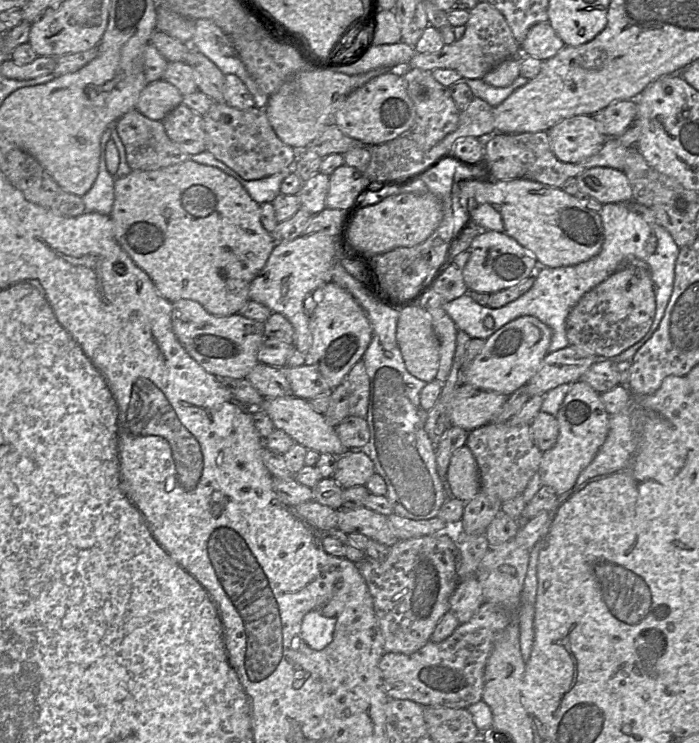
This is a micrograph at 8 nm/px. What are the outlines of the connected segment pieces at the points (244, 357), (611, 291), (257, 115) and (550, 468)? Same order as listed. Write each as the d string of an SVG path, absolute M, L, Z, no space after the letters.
M188 299L172 303L171 318L178 341L208 373L216 377L242 379L259 363L258 350L267 338L264 322L241 314L225 317L212 315L200 303Z
M629 259L571 309L566 318L566 336L570 345L583 351L599 357L615 357L646 335L655 310L655 286L648 264L639 259Z
M213 102L202 115L206 150L245 180L258 180L294 165L298 151L279 139L271 127L265 109L240 110L226 103Z
M578 380L565 396L555 417L559 423L558 439L553 448L543 452L538 472L542 484L552 487L561 496L574 487L580 473L592 462L605 442L610 415L600 394L585 381Z

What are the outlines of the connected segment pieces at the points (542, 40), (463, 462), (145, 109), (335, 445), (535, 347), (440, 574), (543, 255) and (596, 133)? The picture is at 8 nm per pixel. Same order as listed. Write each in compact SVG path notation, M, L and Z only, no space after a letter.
M540 22L532 26L520 44L521 54L545 61L565 47L550 23Z
M466 446L454 451L445 475L448 495L467 503L480 492L480 474L477 461Z
M164 80L148 83L141 91L136 109L145 117L162 121L168 113L182 103L183 95Z
M285 395L275 398L264 398L260 409L264 410L271 418L276 429L283 430L295 443L299 443L308 450L313 449L321 453L329 453L340 456L346 450L341 443L335 427L331 426L324 415L316 412L308 400L294 395Z
M521 316L485 340L481 352L463 371L463 384L509 396L526 385L549 353L551 329L534 316Z
M435 534L399 540L389 547L385 560L365 557L357 564L373 599L374 611L386 652L412 654L422 648L436 625L450 610L450 597L456 589L459 550L448 534Z
M485 175L481 179L458 182L461 204L481 230L504 233L515 239L538 262L540 267L558 268L588 261L596 256L604 242L604 229L598 213L588 209L575 196L529 179L495 181Z
M591 115L566 118L550 128L547 133L552 152L565 163L579 163L597 154L607 140L601 124Z

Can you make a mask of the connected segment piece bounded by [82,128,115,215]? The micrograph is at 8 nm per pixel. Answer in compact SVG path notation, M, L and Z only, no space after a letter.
M107 128L100 142L100 163L98 176L92 188L82 196L86 212L110 215L114 205L115 176L106 168L106 145L111 139L111 128Z

